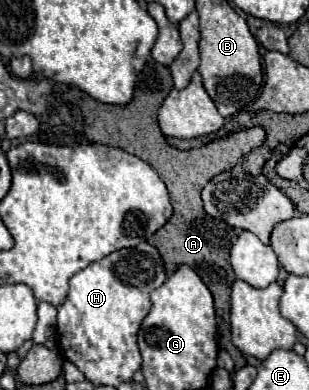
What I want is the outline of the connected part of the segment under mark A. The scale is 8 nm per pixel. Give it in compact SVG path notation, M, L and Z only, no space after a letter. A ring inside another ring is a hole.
M151 59L151 61L147 61L145 69L139 75L133 101L123 105L123 107L105 105L105 103L99 103L85 93L81 97L81 93L79 93L77 103L79 105L83 103L81 107L83 107L83 119L85 119L85 137L93 143L119 147L131 155L137 155L139 159L147 161L159 173L159 177L165 181L169 195L171 195L171 201L173 201L173 215L149 241L159 249L159 253L165 261L167 275L173 275L179 265L189 265L205 281L205 285L209 287L209 291L213 293L213 299L215 299L217 327L219 327L219 339L221 339L219 343L233 357L235 365L245 365L243 353L231 341L231 321L229 321L231 287L235 283L235 273L229 265L229 251L231 251L233 241L237 239L237 233L227 223L213 221L203 211L201 189L215 175L235 167L243 155L261 147L265 143L265 131L261 127L251 127L251 129L233 133L225 139L215 139L215 141L211 141L199 149L179 151L165 141L165 137L159 129L159 123L157 123L157 111L159 111L161 103L165 101L165 97L169 95L171 89L173 89L173 77L171 77L169 67L155 63ZM171 223L177 227L177 231L171 231Z

